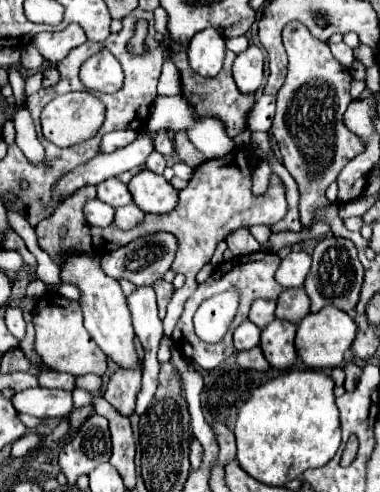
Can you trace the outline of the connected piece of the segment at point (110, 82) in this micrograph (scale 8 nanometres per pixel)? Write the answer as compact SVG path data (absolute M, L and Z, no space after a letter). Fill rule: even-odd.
M102 50L86 60L79 74L90 92L116 92L124 80L121 64L108 50Z

